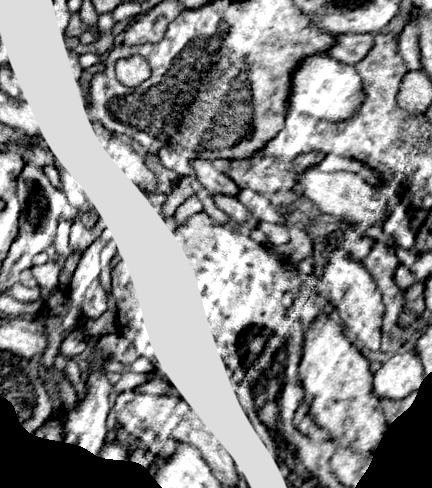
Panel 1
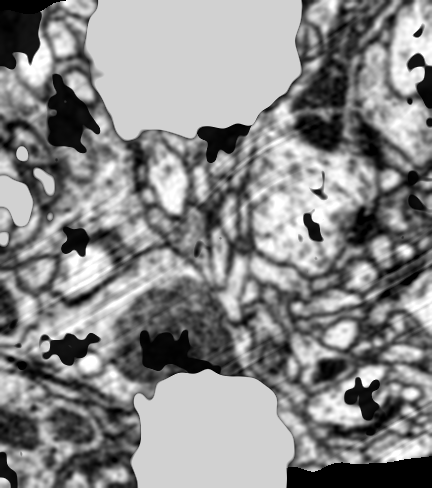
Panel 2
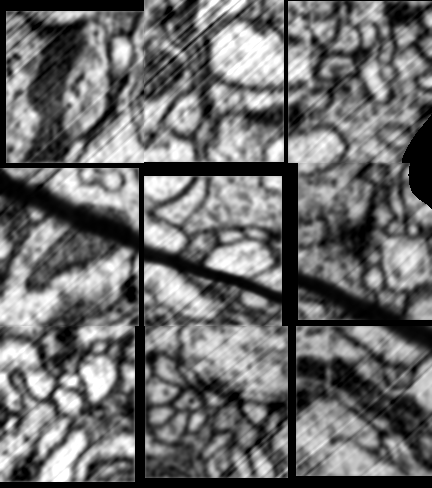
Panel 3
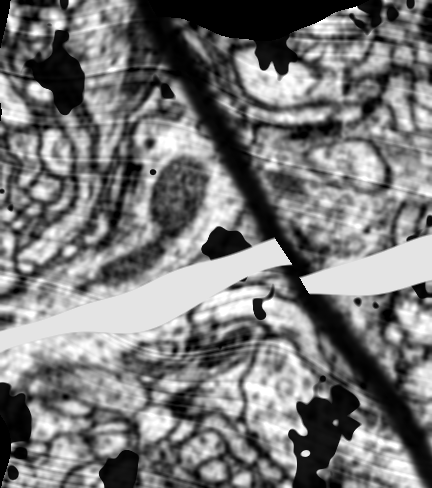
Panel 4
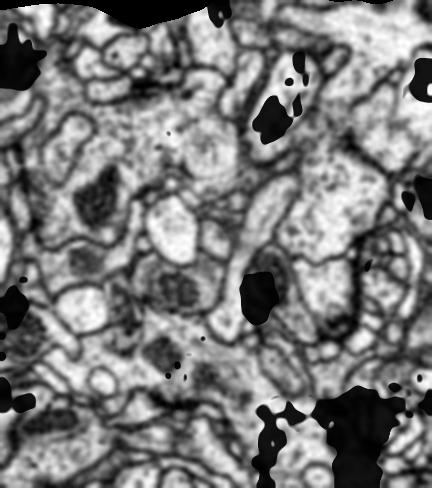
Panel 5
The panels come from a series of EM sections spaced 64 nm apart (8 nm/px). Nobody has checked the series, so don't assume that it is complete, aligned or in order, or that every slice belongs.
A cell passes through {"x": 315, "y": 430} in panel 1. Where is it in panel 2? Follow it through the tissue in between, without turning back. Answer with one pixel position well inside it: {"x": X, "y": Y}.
{"x": 313, "y": 46}

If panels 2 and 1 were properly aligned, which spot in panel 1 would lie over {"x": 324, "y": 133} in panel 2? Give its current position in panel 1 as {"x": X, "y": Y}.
{"x": 244, "y": 344}

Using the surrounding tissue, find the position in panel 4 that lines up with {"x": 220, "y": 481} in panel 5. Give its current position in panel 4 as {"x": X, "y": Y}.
{"x": 34, "y": 234}

